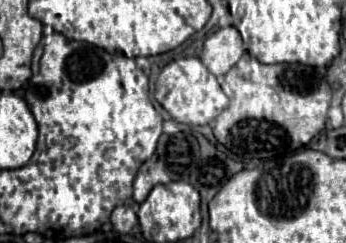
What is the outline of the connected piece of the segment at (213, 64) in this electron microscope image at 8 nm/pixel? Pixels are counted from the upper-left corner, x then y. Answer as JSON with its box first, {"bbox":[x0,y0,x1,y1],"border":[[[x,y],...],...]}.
{"bbox":[200,26,244,76],"border":[[[226,26],[210,34],[204,42],[200,60],[214,76],[226,74],[244,54],[244,42],[234,26]]]}

